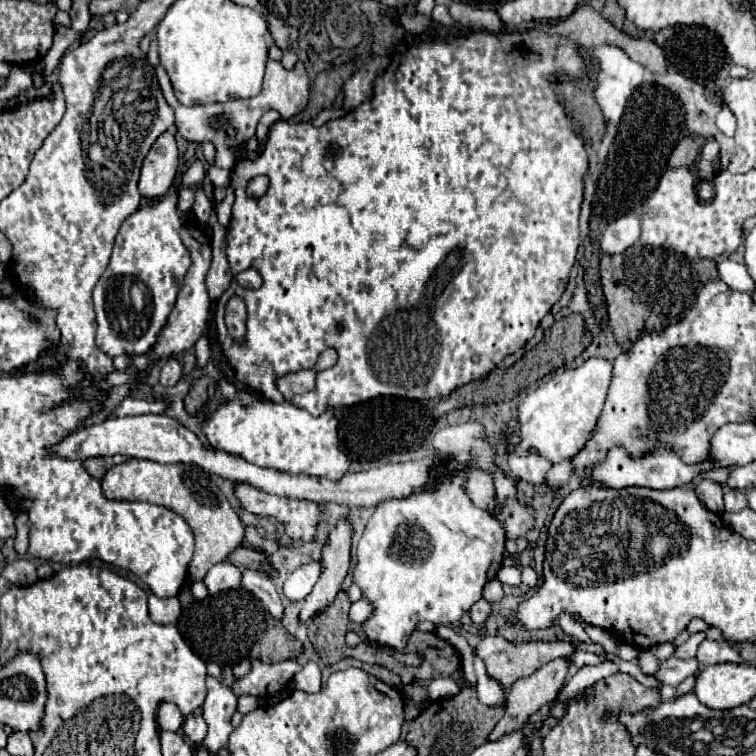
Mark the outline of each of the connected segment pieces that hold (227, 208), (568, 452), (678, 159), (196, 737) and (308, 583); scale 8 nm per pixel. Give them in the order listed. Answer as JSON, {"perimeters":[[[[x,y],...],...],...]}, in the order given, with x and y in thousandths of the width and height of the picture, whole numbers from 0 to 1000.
{"perimeters":[[[[302,247],[302,258],[299,263],[286,274],[286,284],[288,284],[288,295],[291,298],[302,298],[304,295],[304,279],[307,279],[307,269],[310,269],[310,253]]],[[[783,472],[772,478],[765,488],[749,488],[735,493],[725,507],[696,522],[696,528],[677,546],[688,565],[688,583],[677,591],[677,599],[701,602],[709,597],[730,612],[757,607],[772,591],[775,581],[788,565],[788,557],[802,530],[807,496],[810,480]]],[[[902,181],[897,187],[897,192],[892,194],[886,210],[884,210],[884,218],[889,221],[915,221],[923,216],[923,205],[926,205],[926,192],[921,189],[918,181]]],[[[265,938],[257,940],[254,946],[249,946],[249,948],[243,951],[241,967],[243,967],[243,972],[246,972],[254,983],[259,983],[259,985],[272,975],[272,954],[270,954]]],[[[413,742],[407,747],[394,750],[378,769],[376,769],[376,790],[381,795],[399,795],[415,776],[415,771],[421,769],[421,758],[423,758],[423,745]]]]}

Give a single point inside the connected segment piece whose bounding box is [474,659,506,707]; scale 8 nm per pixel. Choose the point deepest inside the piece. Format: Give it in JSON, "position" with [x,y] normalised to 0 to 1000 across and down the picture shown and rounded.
{"position":[648,915]}

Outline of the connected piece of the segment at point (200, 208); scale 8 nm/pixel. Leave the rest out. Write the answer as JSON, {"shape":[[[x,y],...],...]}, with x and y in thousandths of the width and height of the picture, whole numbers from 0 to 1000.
{"shape":[[[262,247],[262,250],[257,253],[257,258],[259,258],[259,266],[257,266],[257,271],[254,271],[254,279],[257,279],[261,292],[271,296],[275,294],[275,287],[278,287],[280,282],[280,267],[270,253],[267,253],[267,247]]]}

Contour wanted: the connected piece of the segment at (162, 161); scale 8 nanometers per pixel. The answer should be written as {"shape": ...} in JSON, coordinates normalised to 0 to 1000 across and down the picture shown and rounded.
{"shape":[[[222,171],[206,184],[206,189],[201,192],[201,197],[196,200],[188,216],[185,239],[183,239],[183,250],[188,261],[206,263],[206,261],[214,261],[225,250],[233,234],[235,208],[238,205],[235,205],[230,173]]]}

